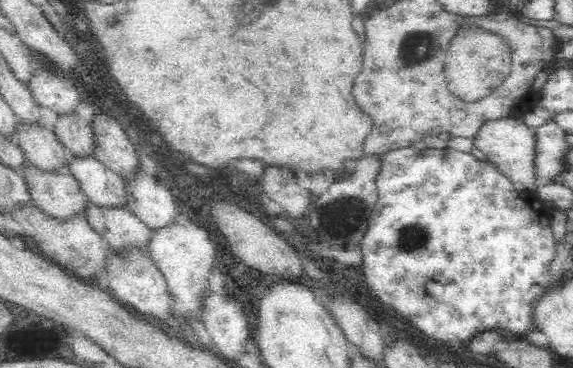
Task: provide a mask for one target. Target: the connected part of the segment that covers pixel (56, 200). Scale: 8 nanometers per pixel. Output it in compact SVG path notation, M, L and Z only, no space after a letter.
M26 159L22 175L26 179L32 201L46 213L56 217L74 213L74 209L84 213L88 197L82 193L78 177L72 175L68 167L54 167L52 171L44 171Z

